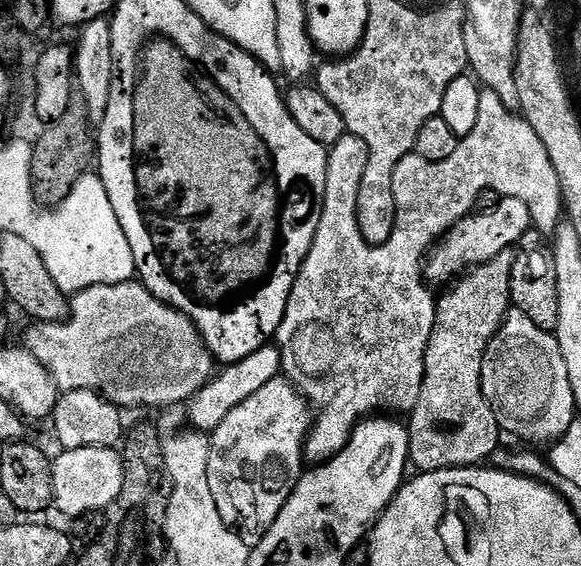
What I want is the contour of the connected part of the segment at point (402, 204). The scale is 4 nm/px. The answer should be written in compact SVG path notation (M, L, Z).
M484 90L481 91L480 96L481 108L478 110L477 125L474 126L474 130L471 130L468 136L461 139L458 150L454 150L454 154L450 154L450 158L446 158L446 162L425 164L415 154L402 158L402 162L398 162L398 170L396 171L396 225L385 244L368 244L358 234L328 236L328 224L322 222L318 226L318 234L310 246L310 254L306 258L306 262L302 262L300 273L294 282L294 290L290 294L290 302L286 306L286 314L282 318L280 329L277 330L274 337L275 343L280 349L280 367L283 375L302 393L305 400L316 411L312 430L304 442L304 458L309 465L319 466L326 463L327 460L333 460L348 445L349 440L352 439L352 431L356 429L361 420L371 417L373 414L400 414L396 412L408 414L418 402L418 394L422 390L424 371L426 370L426 350L430 342L430 334L434 330L438 303L437 297L435 295L432 297L431 290L433 291L433 289L422 279L422 273L426 268L425 260L430 249L439 241L440 237L445 236L457 222L473 211L475 199L478 198L478 194L482 193L482 190L489 188L496 190L503 197L509 196L526 202L537 232L555 233L565 219L564 195L560 189L558 174L554 170L554 162L550 162L550 154L546 154L546 146L542 146L542 138L538 138L538 134L534 134L534 130L524 121L523 115L519 111L505 106L502 98L498 98L498 94Z

